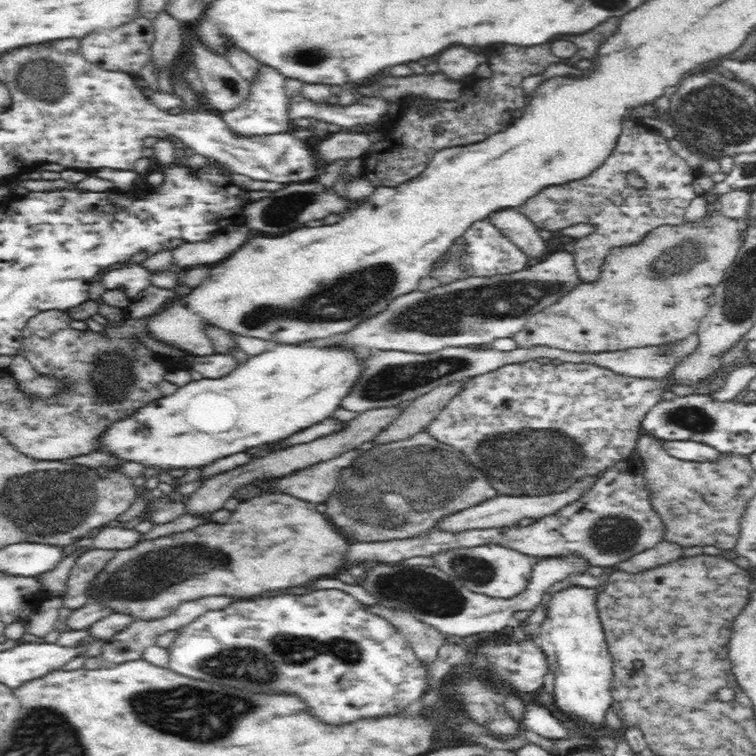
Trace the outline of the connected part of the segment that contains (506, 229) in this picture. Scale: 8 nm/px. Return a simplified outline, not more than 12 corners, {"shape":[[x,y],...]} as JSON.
{"shape":[[516,209],[490,214],[532,263],[553,254],[535,224]]}

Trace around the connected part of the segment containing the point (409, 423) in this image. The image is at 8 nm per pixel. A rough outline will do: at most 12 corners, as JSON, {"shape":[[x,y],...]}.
{"shape":[[462,382],[438,386],[414,399],[375,444],[426,430]]}

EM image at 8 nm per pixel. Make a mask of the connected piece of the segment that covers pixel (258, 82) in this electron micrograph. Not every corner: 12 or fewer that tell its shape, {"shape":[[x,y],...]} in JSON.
{"shape":[[261,64],[220,117],[245,136],[286,133],[286,77]]}

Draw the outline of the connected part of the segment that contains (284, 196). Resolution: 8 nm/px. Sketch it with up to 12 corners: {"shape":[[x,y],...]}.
{"shape":[[315,178],[248,202],[249,229],[272,237],[342,214],[350,203]]}

